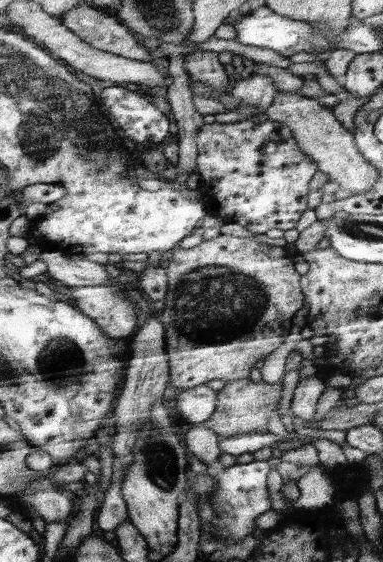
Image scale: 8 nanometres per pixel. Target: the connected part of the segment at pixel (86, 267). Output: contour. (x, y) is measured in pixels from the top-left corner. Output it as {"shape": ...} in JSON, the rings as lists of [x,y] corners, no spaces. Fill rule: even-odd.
{"shape":[[[45,249],[42,250],[39,259],[47,264],[47,274],[50,277],[71,288],[113,283],[111,277],[114,275],[115,270],[86,258],[69,260],[69,258],[66,258],[65,253]]]}

